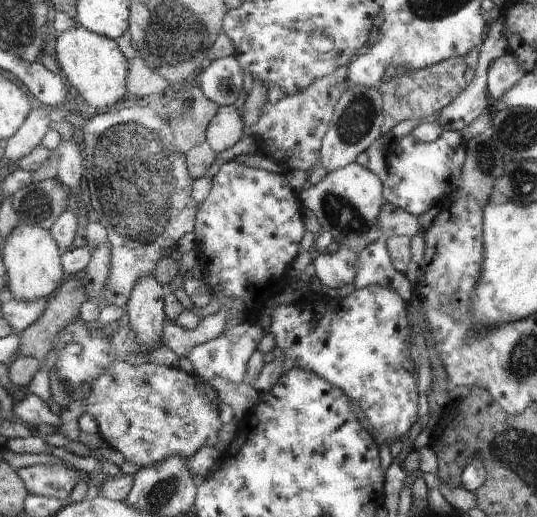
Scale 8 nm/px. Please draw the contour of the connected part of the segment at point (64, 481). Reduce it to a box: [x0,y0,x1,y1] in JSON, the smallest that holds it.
[17,465,79,501]

